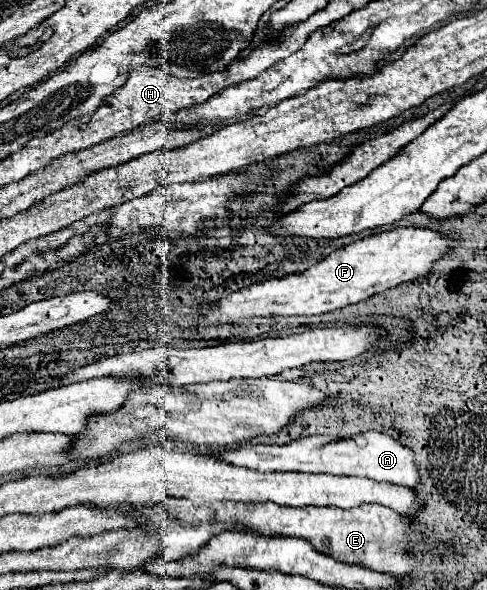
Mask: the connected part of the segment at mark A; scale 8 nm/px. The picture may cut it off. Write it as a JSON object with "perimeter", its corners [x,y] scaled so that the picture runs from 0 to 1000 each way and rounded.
{"perimeter":[[[749,732],[725,742],[634,739],[602,746],[585,756],[495,753],[474,763],[437,766],[437,773],[450,773],[454,780],[474,783],[483,790],[503,790],[536,800],[643,800],[643,803],[692,803],[692,807],[745,807],[774,817],[803,817],[840,827],[856,827],[864,817],[848,763],[786,732]]]}

